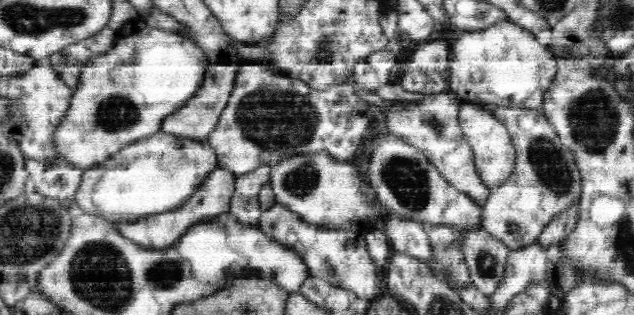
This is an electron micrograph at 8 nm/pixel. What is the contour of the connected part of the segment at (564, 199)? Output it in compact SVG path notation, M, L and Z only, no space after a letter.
M498 103L483 105L490 110L494 117L504 123L515 145L515 169L512 176L500 186L489 190L488 198L484 203L483 216L480 226L490 234L495 235L506 246L518 249L531 245L543 232L549 222L552 222L560 212L568 210L570 206L579 204L581 194L581 174L575 163L575 158L567 146L563 145L555 127L548 122L541 109L518 106L499 106Z

